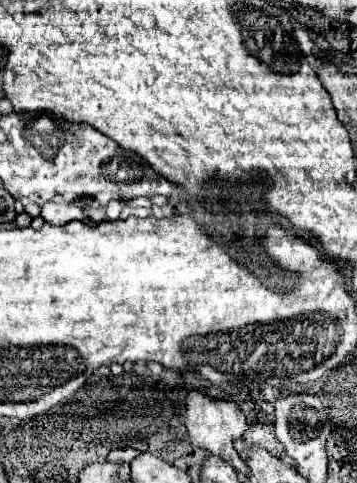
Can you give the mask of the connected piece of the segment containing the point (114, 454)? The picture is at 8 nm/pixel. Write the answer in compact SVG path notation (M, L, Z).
M126 447L126 449L112 449L108 453L108 461L126 461L126 463L130 463L136 455L138 455L138 451L130 449L130 447Z

